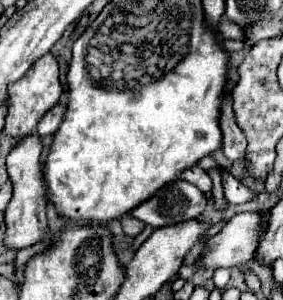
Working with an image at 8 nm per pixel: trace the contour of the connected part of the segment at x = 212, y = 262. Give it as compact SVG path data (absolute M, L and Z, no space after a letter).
M264 212L234 214L202 250L202 270L234 268L250 262L266 232Z

